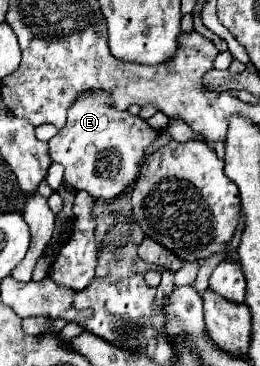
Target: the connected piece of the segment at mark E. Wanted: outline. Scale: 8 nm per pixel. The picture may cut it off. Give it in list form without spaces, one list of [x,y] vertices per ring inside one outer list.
[[[107,92],[83,94],[69,108],[65,128],[49,140],[51,160],[65,168],[65,184],[75,190],[89,192],[95,200],[109,200],[123,192],[135,180],[137,164],[145,148],[157,138],[157,130],[149,128],[147,120],[111,108]]]

